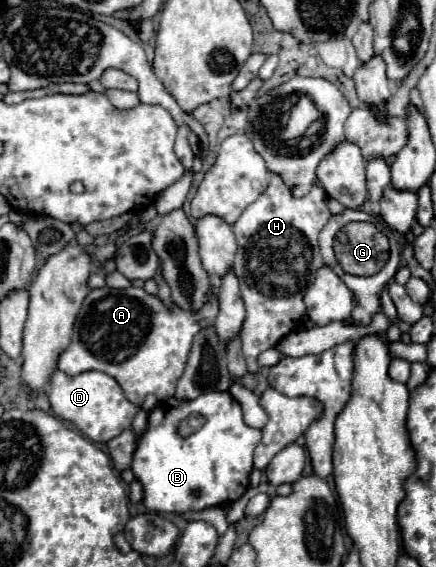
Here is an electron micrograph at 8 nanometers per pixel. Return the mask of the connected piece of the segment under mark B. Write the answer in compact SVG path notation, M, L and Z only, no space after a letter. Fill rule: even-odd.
M229 391L201 393L193 401L177 401L175 397L161 401L149 411L147 429L137 439L131 467L143 485L145 507L157 513L185 513L237 501L249 487L253 451L259 441L261 431L245 425L241 405ZM193 413L201 415L205 423L189 439L181 439L175 427Z

